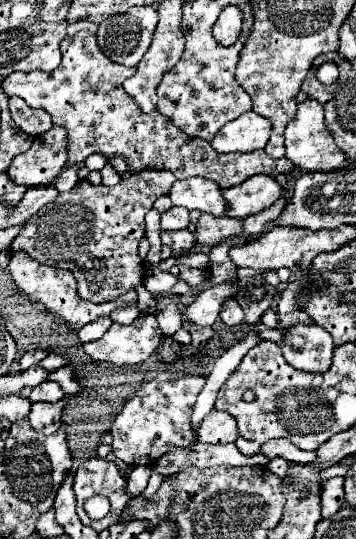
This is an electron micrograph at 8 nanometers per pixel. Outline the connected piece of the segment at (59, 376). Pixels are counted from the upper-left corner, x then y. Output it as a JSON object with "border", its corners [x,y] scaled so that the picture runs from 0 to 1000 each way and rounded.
{"border":[[[174,679],[174,683],[152,686],[146,694],[135,694],[135,705],[146,705],[146,709],[169,712],[169,716],[174,716],[174,724],[180,724],[185,731],[208,731],[213,724],[225,724],[225,716],[208,709],[202,686],[197,686],[191,679]]]}

